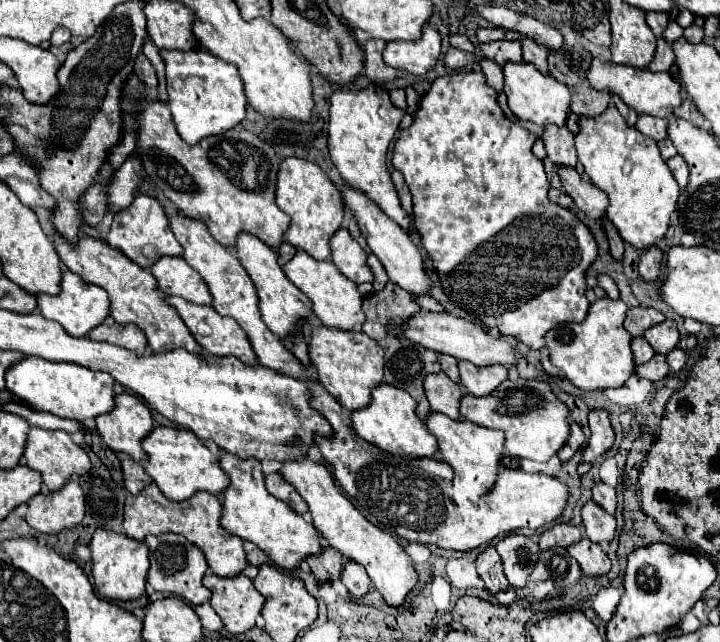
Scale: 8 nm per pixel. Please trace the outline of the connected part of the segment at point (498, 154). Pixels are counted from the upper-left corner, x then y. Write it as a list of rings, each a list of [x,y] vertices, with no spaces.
[[[453,72],[437,78],[431,88],[423,94],[417,112],[413,114],[413,124],[407,130],[399,132],[399,138],[393,148],[393,168],[399,170],[413,194],[413,214],[415,214],[415,228],[421,236],[421,246],[431,256],[433,266],[437,270],[439,282],[447,298],[465,310],[467,314],[473,314],[477,320],[483,320],[483,326],[489,330],[499,330],[505,338],[515,338],[523,344],[527,344],[533,350],[539,350],[545,346],[545,334],[549,328],[557,326],[559,322],[581,322],[587,316],[589,300],[585,298],[585,272],[591,266],[591,262],[597,258],[597,244],[589,232],[589,228],[567,208],[561,208],[553,204],[547,198],[549,180],[543,168],[543,162],[535,158],[531,152],[537,136],[519,126],[517,122],[511,122],[497,102],[497,90],[487,84],[483,72]]]

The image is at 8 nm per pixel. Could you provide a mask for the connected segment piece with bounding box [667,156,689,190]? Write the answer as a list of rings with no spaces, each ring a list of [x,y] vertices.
[[[675,156],[675,158],[667,160],[667,166],[671,168],[671,172],[673,172],[673,176],[675,176],[679,188],[685,190],[685,186],[687,186],[687,178],[689,178],[689,168],[687,168],[685,160],[683,160],[681,156]]]

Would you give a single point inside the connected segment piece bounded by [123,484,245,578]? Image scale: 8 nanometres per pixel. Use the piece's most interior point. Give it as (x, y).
(197, 519)

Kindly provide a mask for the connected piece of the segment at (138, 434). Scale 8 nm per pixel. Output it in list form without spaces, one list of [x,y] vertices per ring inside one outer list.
[[[121,392],[115,396],[115,408],[95,418],[95,426],[103,442],[113,452],[125,452],[133,460],[145,460],[141,438],[153,428],[149,408],[137,396]]]

